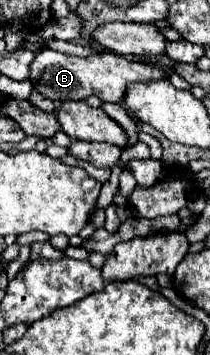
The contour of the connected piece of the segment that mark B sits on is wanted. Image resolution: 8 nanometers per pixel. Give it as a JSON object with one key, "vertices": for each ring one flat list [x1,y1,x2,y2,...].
{"vertices":[[44,49,36,53,32,65,30,65,30,83,32,87,52,99,52,101,64,101,64,99,86,99,90,95,98,95,102,101,108,103,122,103,126,85,132,81,154,81,154,79,164,79,164,71,152,65,144,65,138,61,128,61,120,55,114,53,100,53,100,55,90,55,90,57,74,57,74,55,64,55,52,49]]}

